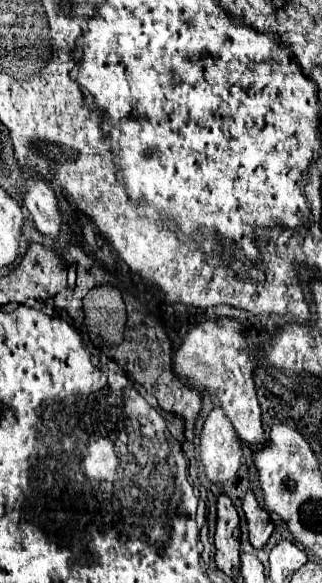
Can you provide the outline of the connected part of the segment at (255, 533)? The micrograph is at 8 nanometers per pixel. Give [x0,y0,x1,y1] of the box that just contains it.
[243,489,273,549]

